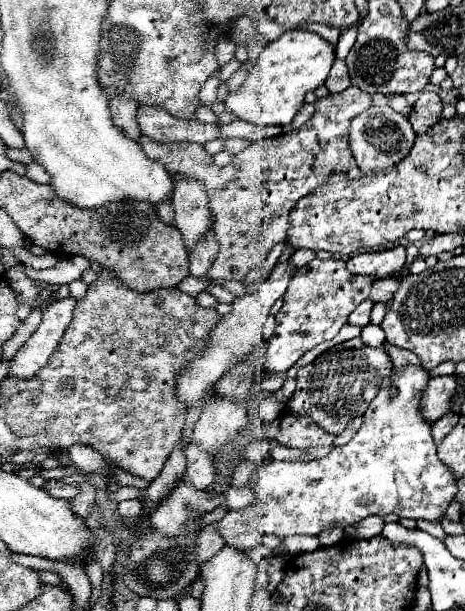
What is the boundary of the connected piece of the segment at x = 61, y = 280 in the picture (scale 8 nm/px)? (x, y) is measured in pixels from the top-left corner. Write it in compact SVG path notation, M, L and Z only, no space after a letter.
M73 255L69 259L61 259L55 267L51 269L43 269L43 271L37 271L33 267L27 267L23 265L25 273L31 277L31 279L41 279L45 283L55 283L55 285L67 285L75 279L79 279L83 275L85 269L89 269L89 261L85 257L79 257L79 255Z

